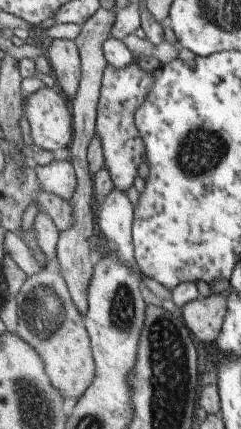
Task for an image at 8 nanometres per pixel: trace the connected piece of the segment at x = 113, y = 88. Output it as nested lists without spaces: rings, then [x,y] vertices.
[[[132,60],[131,63],[119,69],[107,64],[100,77],[94,134],[99,137],[104,166],[111,180],[112,188],[121,191],[123,195],[126,195],[128,188],[133,186],[139,164],[145,162],[145,145],[133,123],[133,113],[147,99],[147,93],[153,87],[151,75],[153,75],[153,70],[146,72],[137,65],[135,60]]]

